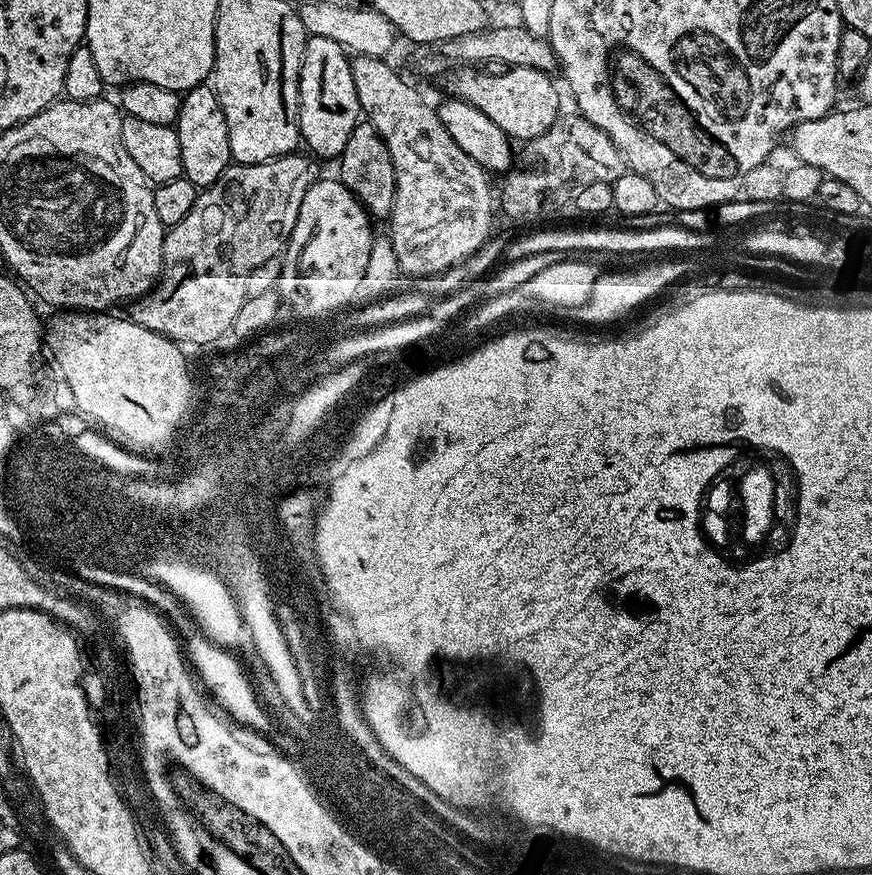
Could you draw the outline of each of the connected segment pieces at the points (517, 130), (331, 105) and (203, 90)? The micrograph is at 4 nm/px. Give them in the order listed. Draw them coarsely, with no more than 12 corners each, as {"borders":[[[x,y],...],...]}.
{"borders":[[[476,66],[451,95],[478,106],[513,141],[539,138],[561,115],[549,73]],[[308,36],[300,139],[339,157],[361,116],[349,53]],[[215,87],[183,93],[184,177],[210,187],[233,163]]]}

